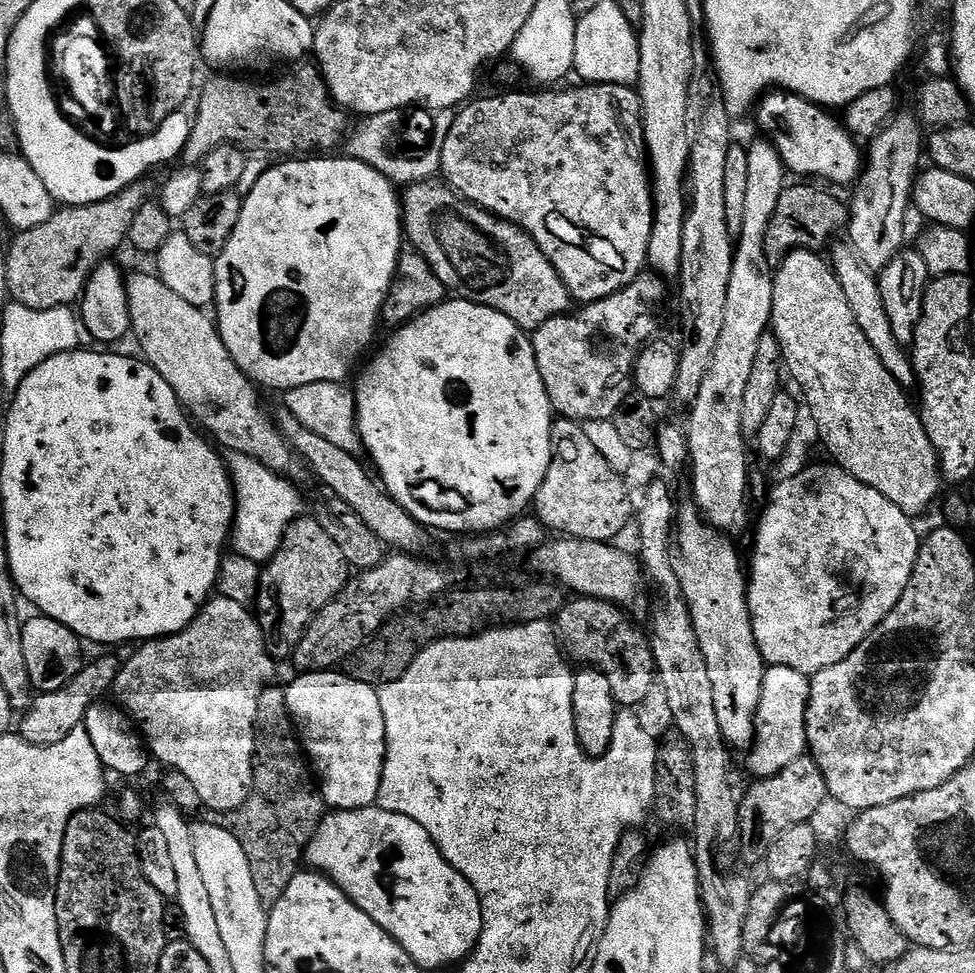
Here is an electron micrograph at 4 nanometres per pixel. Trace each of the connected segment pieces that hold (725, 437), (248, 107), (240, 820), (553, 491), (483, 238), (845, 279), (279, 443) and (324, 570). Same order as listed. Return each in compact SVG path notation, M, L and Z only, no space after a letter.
M759 139L747 145L745 218L741 234L734 240L722 334L718 337L718 346L714 346L714 356L702 378L696 401L690 405L689 412L692 413L686 423L692 492L696 495L694 504L716 530L734 527L744 508L744 499L750 496L748 448L744 445L746 437L742 430L742 397L750 370L754 370L758 338L769 331L774 310L774 269L768 265L764 239L778 198L782 198L786 187L786 169L776 147L767 139Z
M296 62L291 65L287 69L288 72L285 76L280 76L277 78L273 84L255 84L252 80L235 80L235 75L232 74L216 74L213 80L208 80L198 92L198 99L195 101L196 104L196 116L193 115L191 117L192 121L192 129L190 130L190 138L186 142L186 146L184 147L184 154L182 157L183 163L188 166L196 166L201 163L201 161L205 160L208 154L211 151L214 151L215 148L222 147L224 145L235 145L237 148L241 148L243 150L250 150L253 148L253 153L256 154L264 154L260 152L273 152L276 155L276 158L308 158L313 154L332 154L336 147L343 145L346 140L346 133L349 131L348 128L348 120L349 117L346 115L343 108L338 108L336 103L332 101L332 95L328 92L328 87L326 86L324 79L322 78L322 74L320 73L320 69L316 67L315 63L312 62Z
M276 687L265 688L262 698L258 698L252 793L248 795L242 807L236 812L227 813L222 820L224 827L230 828L238 842L242 842L242 850L246 850L246 862L250 862L250 875L255 880L254 887L257 888L258 898L262 898L265 906L276 904L278 898L286 894L286 886L290 886L296 873L301 871L308 841L316 833L326 815L324 798L320 795L317 781L306 763L306 753L298 739L292 716L288 713L286 691L283 687Z
M556 418L552 421L552 457L546 470L546 478L542 478L542 486L538 486L538 494L534 501L534 515L541 526L549 533L559 534L573 540L615 541L615 536L624 532L624 527L634 520L634 500L624 485L625 477L619 472L610 470L606 458L595 448L594 442L586 438L583 423L578 420Z
M435 179L423 180L403 189L402 223L407 243L418 254L422 254L426 262L430 262L430 270L434 270L434 274L442 278L449 293L490 310L498 310L525 330L535 330L542 326L542 322L550 322L550 318L563 316L573 307L572 295L566 290L558 270L554 270L534 238L527 236L509 220L501 220L493 212L487 212L485 208L465 200L453 188L448 187L447 183L436 183Z
M847 243L840 244L836 249L831 249L830 263L838 282L842 282L842 291L846 294L846 302L850 302L850 310L854 310L854 322L862 329L862 334L870 338L870 346L882 358L882 366L894 374L894 378L905 390L911 389L916 384L916 371L912 365L909 349L894 338L894 330L890 326L890 318L886 318L886 306L882 302L882 290L877 277L869 272L866 265L856 257L855 252Z
M136 272L126 280L128 309L132 319L131 335L136 336L136 344L140 347L139 355L150 367L158 370L158 374L162 374L166 382L170 382L170 390L174 390L185 412L221 449L250 454L250 458L258 458L258 462L262 462L262 466L269 468L271 472L288 474L286 472L291 470L292 460L294 461L292 448L284 441L284 435L276 427L273 417L264 413L257 385L236 365L234 358L230 358L230 350L226 350L222 342L215 319L205 309L190 306L190 302L185 302L179 294L174 294L174 290L170 290L170 286L166 286L166 282L162 282L159 276L148 272Z
M304 514L297 518L286 530L284 545L261 567L260 585L254 601L254 615L260 624L266 650L272 655L273 660L283 662L291 657L302 634L308 629L309 622L347 586L349 579L350 567L337 543L322 530L322 526L311 515Z

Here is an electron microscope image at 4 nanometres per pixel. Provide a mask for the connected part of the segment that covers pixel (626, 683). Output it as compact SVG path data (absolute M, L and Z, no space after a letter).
M576 596L565 603L564 609L554 618L554 627L563 651L577 665L591 666L606 674L610 690L614 690L617 705L632 710L640 704L657 683L656 663L652 657L652 641L635 624L628 620L629 613L609 600L589 596Z

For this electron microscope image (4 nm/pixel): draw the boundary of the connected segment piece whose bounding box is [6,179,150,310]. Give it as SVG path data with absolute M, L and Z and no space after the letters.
M147 179L137 180L126 186L118 194L93 204L73 204L60 206L53 211L46 222L33 228L26 228L15 233L12 245L6 248L6 282L9 297L22 306L30 306L30 310L50 310L51 308L66 308L75 305L84 295L84 284L88 281L97 264L101 263L111 252L125 247L130 225L134 222L134 214L149 201Z

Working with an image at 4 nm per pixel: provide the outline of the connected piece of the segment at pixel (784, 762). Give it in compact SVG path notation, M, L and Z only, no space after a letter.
M774 664L765 671L762 698L756 711L756 739L752 741L747 753L748 768L753 772L753 777L763 778L778 774L778 770L786 770L790 762L805 755L808 747L806 710L809 694L809 677L802 675L798 670Z

